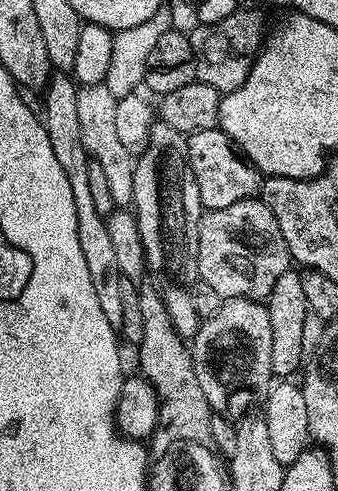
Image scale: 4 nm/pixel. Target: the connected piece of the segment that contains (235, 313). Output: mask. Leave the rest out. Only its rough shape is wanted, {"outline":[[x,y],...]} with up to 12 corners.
{"outline":[[226,299],[191,342],[218,417],[241,418],[274,379],[271,314]]}

